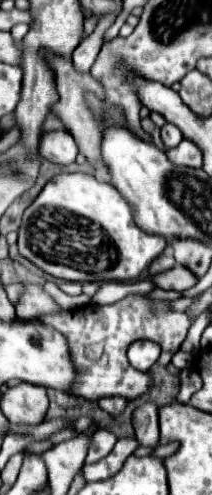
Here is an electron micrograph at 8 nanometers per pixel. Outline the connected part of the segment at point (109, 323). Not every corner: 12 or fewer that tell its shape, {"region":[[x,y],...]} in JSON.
{"region":[[147,294],[39,316],[69,344],[73,396],[141,396],[139,338],[175,353],[191,322]]}

